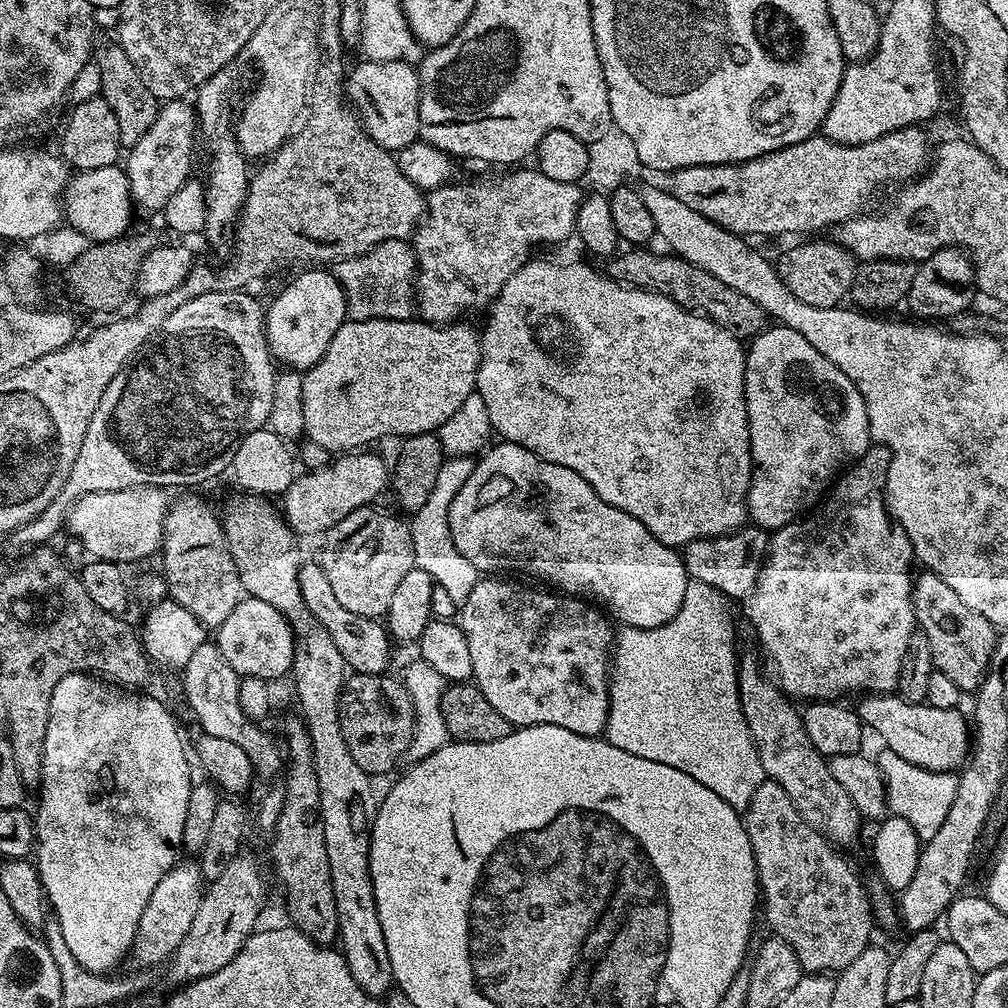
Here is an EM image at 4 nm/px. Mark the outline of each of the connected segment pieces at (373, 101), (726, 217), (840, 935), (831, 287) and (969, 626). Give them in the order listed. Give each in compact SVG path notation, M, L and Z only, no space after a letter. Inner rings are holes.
M367 58L361 59L356 69L346 76L346 99L352 105L365 134L378 146L395 154L401 148L410 146L420 135L420 74L413 65L406 62L378 62Z
M913 126L910 128L903 128L902 130L894 130L882 138L874 138L870 142L862 142L861 144L839 144L833 140L828 140L822 134L817 134L810 138L806 138L802 142L794 142L790 146L779 148L770 154L762 154L758 158L747 160L741 164L699 164L698 166L678 168L667 177L668 181L666 181L666 187L669 192L674 194L674 198L678 198L678 202L686 202L686 206L690 206L690 210L698 210L698 214L702 214L706 218L710 218L717 226L730 230L736 236L742 236L745 238L752 236L780 236L783 232L808 232L804 234L814 234L817 233L814 231L818 228L824 228L828 225L831 227L843 224L845 220L852 220L855 216L861 215L861 213L867 209L864 207L871 202L872 195L876 192L876 184L888 184L891 180L908 182L913 178L919 177L930 164L928 136L922 129L924 128Z
M765 779L750 806L743 809L744 829L756 859L758 888L762 893L762 916L768 919L771 935L782 937L798 954L801 969L808 974L839 974L866 950L874 929L874 900L868 897L862 881L856 877L852 864L818 830L811 828L794 810L786 790L780 784Z
M808 238L805 244L796 244L793 248L788 248L781 254L780 260L775 261L776 273L782 282L786 284L794 295L802 298L802 302L810 302L810 306L822 306L823 308L835 308L841 303L840 300L849 295L852 290L852 283L856 277L858 261L852 253L848 252L842 245L837 244L835 239L814 240L818 238Z
M927 570L921 573L921 576L915 577L912 586L912 605L917 629L923 631L927 641L930 642L930 654L933 655L935 671L946 674L946 678L950 678L958 685L961 693L975 693L993 667L998 629L995 624L982 618L982 614L974 614L974 610L970 610L970 606L966 606L966 602L962 602L962 598L958 598L958 594L954 594L954 590L950 590L950 586L946 586L946 582L938 578L938 574Z

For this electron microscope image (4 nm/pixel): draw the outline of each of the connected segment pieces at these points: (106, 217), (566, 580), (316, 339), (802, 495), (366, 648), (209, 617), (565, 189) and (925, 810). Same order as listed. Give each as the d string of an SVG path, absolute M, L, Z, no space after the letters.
M111 164L98 170L77 171L62 197L62 216L67 227L86 234L89 241L118 239L129 231L134 203L123 167Z
M507 442L494 444L476 460L470 478L466 478L466 482L462 482L462 488L458 490L458 494L454 494L454 502L450 506L450 534L454 546L458 550L458 554L462 554L462 558L466 558L466 562L474 562L477 573L516 574L512 572L525 572L526 575L536 579L533 581L539 582L557 593L575 596L603 606L613 621L621 620L619 622L621 625L630 628L662 626L666 622L670 622L670 618L674 618L674 614L678 614L678 610L686 598L686 586L690 577L684 565L683 555L677 549L658 542L658 538L654 538L654 534L650 534L650 530L646 530L646 526L642 526L642 522L638 522L638 518L610 506L610 502L602 502L602 498L598 498L598 494L594 494L592 487L578 474L574 474L574 470L566 470L566 466L546 462L542 458L538 458L538 454L534 454L517 444Z
M300 270L296 277L277 294L264 314L264 337L277 365L285 369L313 368L326 354L330 338L338 334L347 317L343 288L328 270Z
M783 326L765 328L747 345L744 397L752 451L748 520L755 527L775 530L786 526L791 520L801 519L829 491L833 477L866 454L870 446L866 402L846 374L822 358L822 354L818 354L818 350L814 350L802 334Z
M301 563L298 574L298 590L302 594L302 602L314 618L324 626L324 629L334 638L334 646L338 646L338 654L342 654L345 665L356 674L380 674L388 664L388 644L390 637L388 629L379 619L362 614L350 614L342 602L334 595L330 581L321 570L319 563Z
M180 494L168 505L168 513L164 519L164 538L162 541L162 557L164 556L164 572L162 579L166 585L166 592L171 599L177 600L179 604L194 614L198 622L205 629L215 630L219 628L226 618L230 618L230 610L238 606L242 599L242 589L238 570L234 566L234 558L230 558L228 543L224 537L224 525L210 509L206 508L196 494Z
M520 166L515 170L508 170L505 176L492 176L489 180L472 180L469 184L456 184L449 182L441 188L433 188L427 193L426 207L424 215L420 217L420 223L416 226L416 231L410 237L410 245L416 255L416 274L414 279L415 311L419 319L427 320L429 324L454 324L465 319L467 312L476 312L487 309L496 295L506 286L508 279L514 275L523 264L527 264L533 255L532 248L539 244L560 244L567 236L573 235L576 226L576 215L578 206L582 199L582 190L580 184L571 184L570 182L554 182L554 178L546 178L535 167Z
M884 750L881 753L878 763L880 773L884 776L889 813L906 818L906 822L914 826L914 834L918 834L921 842L934 838L934 834L938 834L938 826L942 826L946 814L950 814L950 802L954 802L956 793L957 773L931 772L906 762L906 758L898 758L898 754L893 752Z

